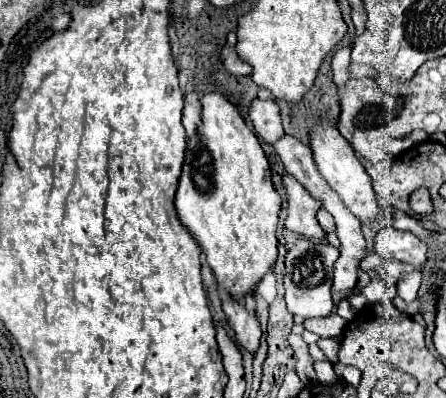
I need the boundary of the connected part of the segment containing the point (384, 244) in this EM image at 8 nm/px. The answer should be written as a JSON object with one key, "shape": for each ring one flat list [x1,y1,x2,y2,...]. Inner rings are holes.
{"shape":[[386,226,374,236,374,252,382,258,394,258,402,264,424,266,430,258,430,250,408,230]]}

